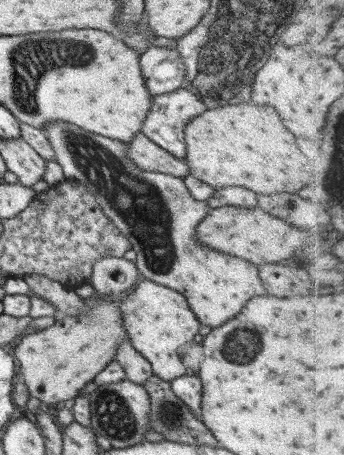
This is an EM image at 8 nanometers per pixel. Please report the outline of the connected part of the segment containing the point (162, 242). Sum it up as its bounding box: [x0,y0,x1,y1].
[43,123,263,327]

